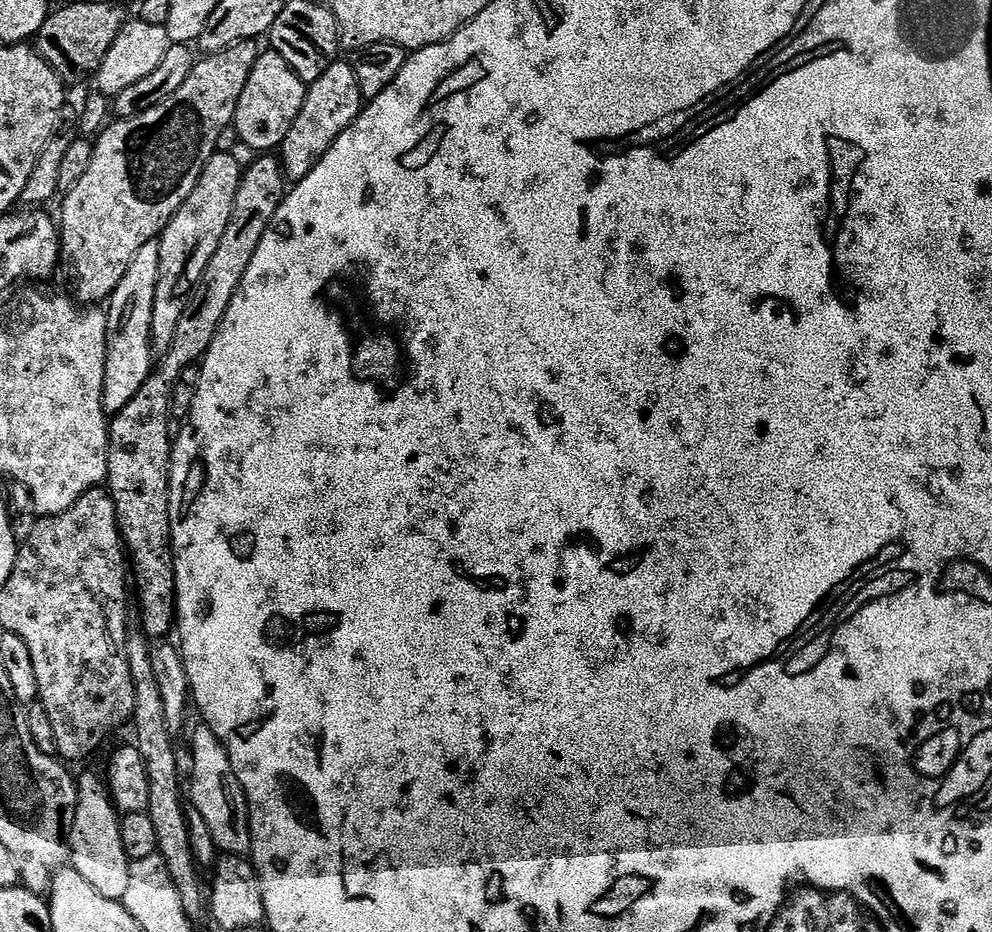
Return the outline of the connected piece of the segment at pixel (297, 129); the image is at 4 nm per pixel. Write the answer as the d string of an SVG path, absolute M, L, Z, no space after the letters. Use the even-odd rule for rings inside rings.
M344 58L337 59L312 84L307 85L304 93L304 105L282 145L282 163L284 175L295 182L306 178L311 170L328 151L330 146L351 126L366 107L366 97L358 86L355 67L347 64Z

